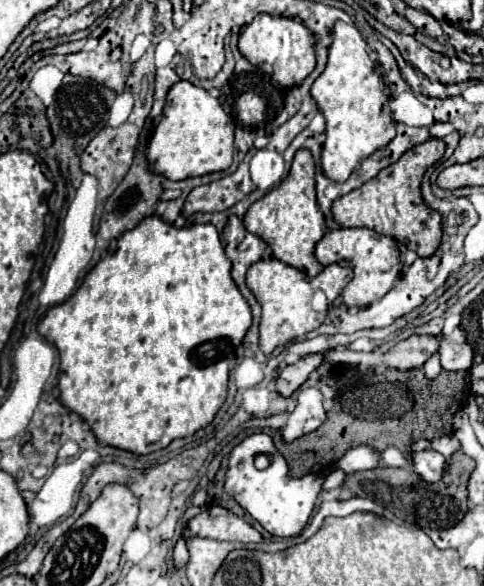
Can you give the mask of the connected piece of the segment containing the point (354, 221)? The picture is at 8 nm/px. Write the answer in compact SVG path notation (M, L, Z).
M428 139L426 143L408 149L396 163L382 169L374 179L348 195L338 197L332 203L334 221L340 227L368 227L380 235L404 243L408 249L416 251L418 257L430 257L440 245L442 217L426 207L424 199L420 199L420 179L430 165L444 157L444 149L446 145L442 139Z

